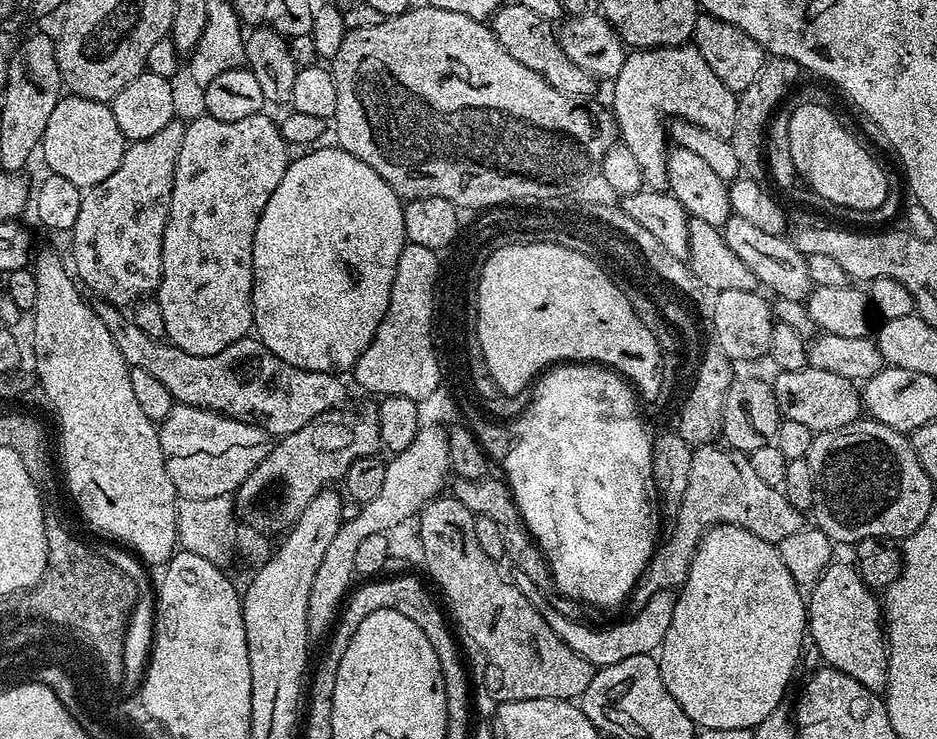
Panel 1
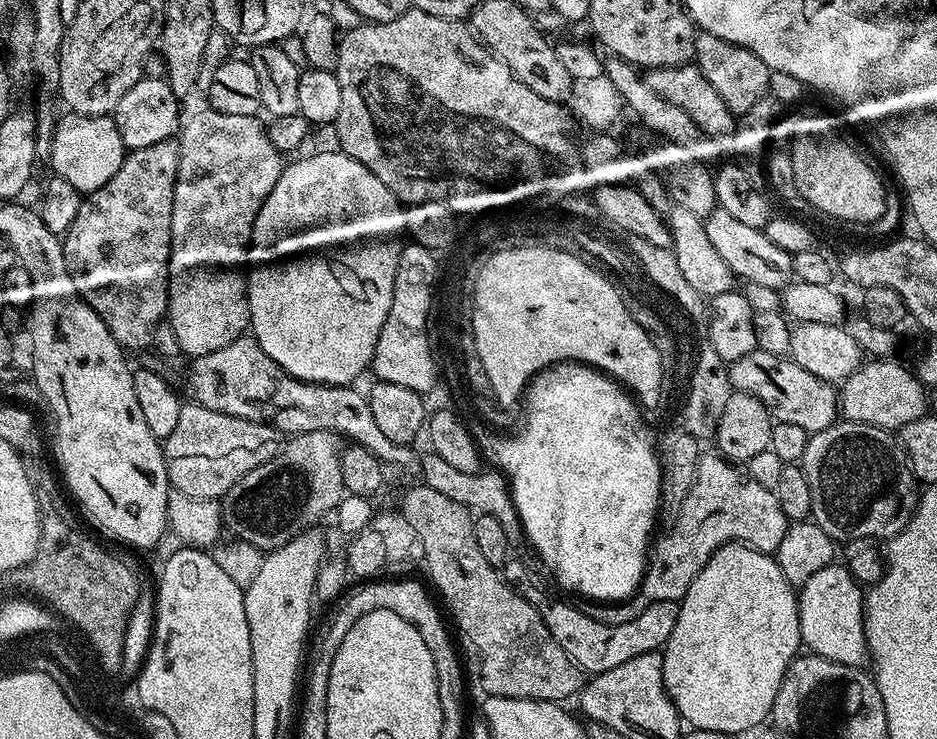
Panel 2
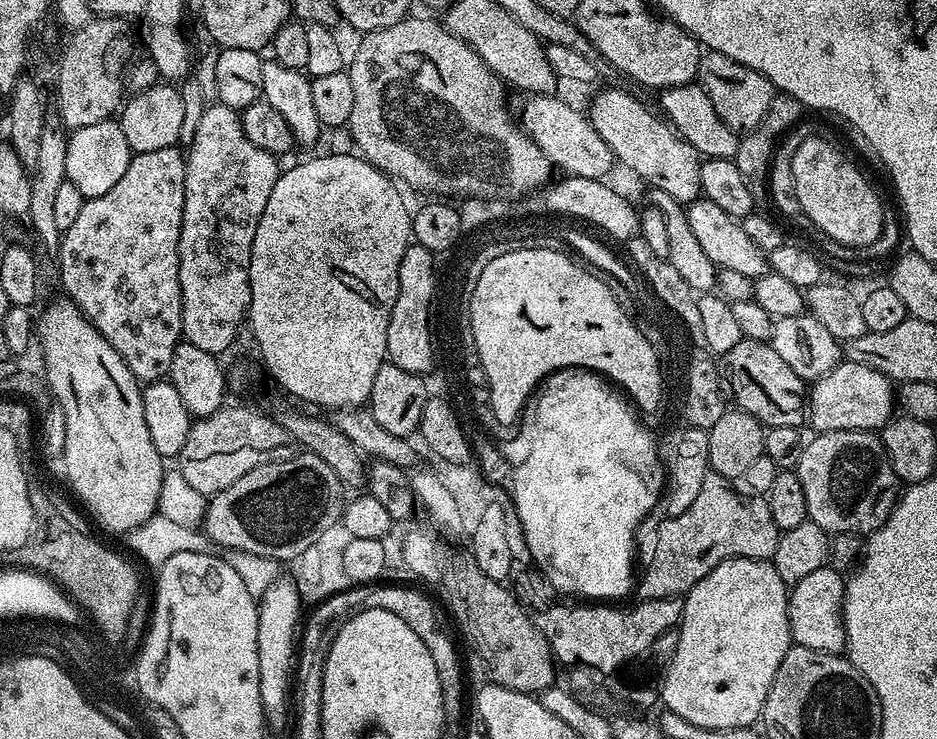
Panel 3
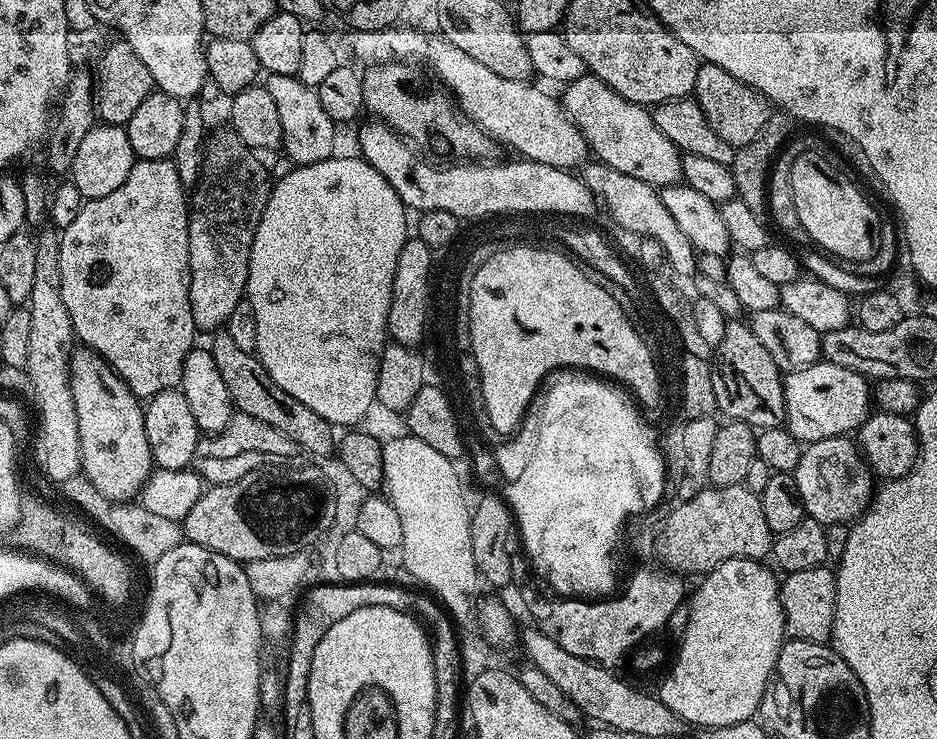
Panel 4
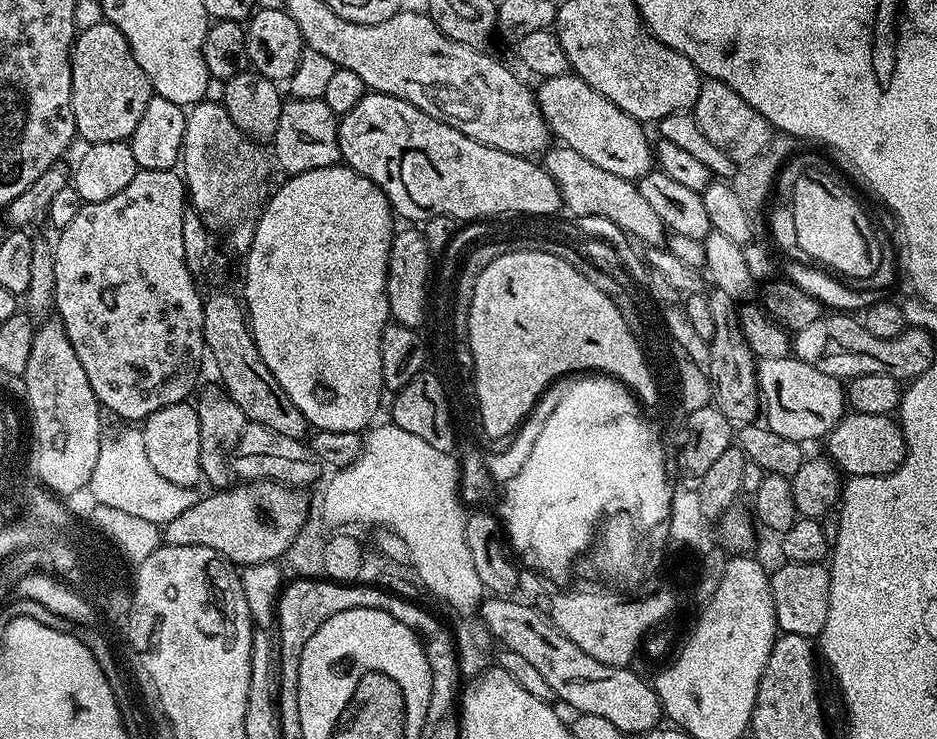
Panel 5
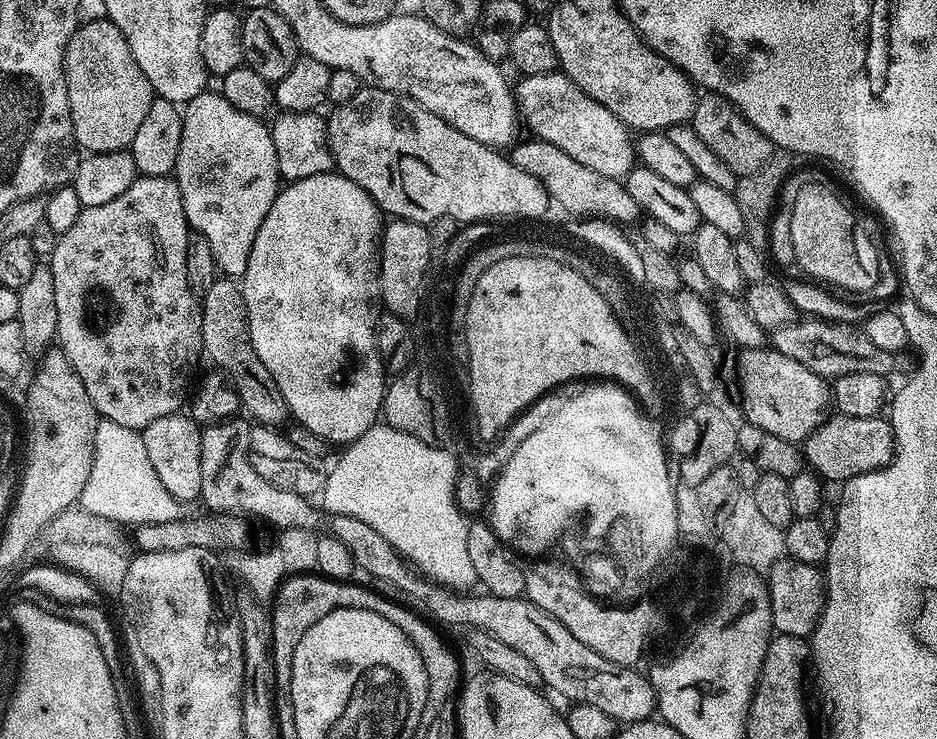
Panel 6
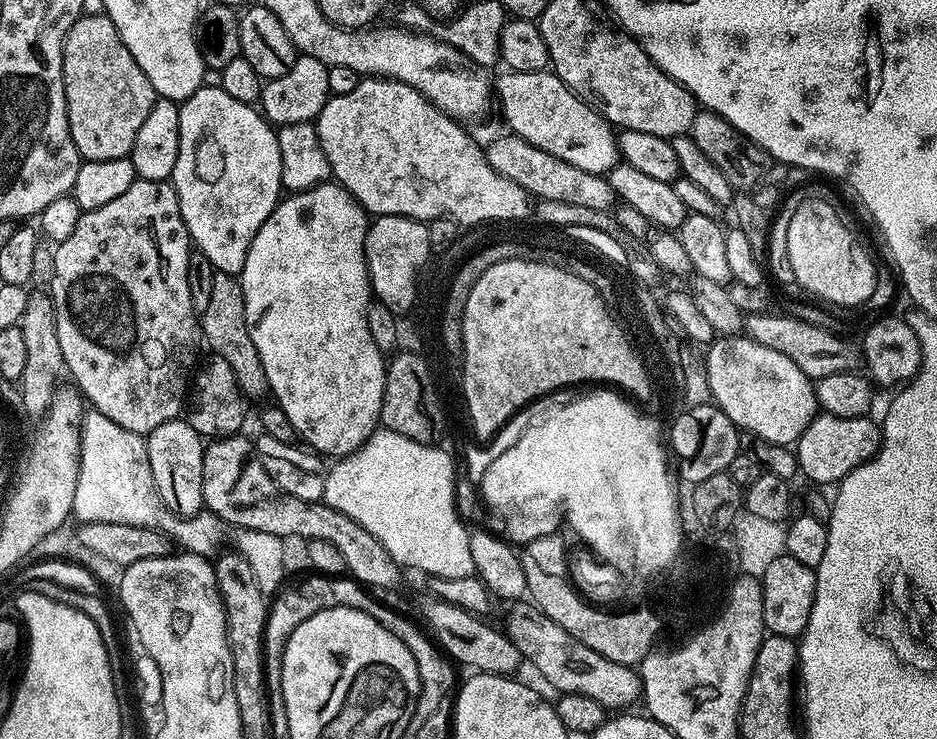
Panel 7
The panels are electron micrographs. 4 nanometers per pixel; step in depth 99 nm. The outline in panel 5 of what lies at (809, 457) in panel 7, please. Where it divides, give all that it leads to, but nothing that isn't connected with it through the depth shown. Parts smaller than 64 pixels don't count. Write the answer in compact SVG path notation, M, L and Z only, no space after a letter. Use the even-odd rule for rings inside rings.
M849 411L826 437L827 455L841 473L854 476L888 476L903 462L908 452L904 431L892 416Z

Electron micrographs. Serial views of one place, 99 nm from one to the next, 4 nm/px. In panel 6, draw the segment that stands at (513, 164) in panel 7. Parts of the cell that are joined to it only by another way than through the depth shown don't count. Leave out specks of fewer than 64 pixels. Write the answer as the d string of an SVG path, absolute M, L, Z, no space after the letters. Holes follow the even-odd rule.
M528 138L525 144L519 144L517 143L510 152L514 166L533 176L547 190L549 201L555 207L557 204L558 207L565 208L570 214L569 217L600 217L619 226L632 226L636 224L636 219L641 219L638 202L630 198L620 180L598 174L598 170L590 170L590 166L582 166L582 162L574 162L570 154L558 150L558 146L554 146L549 140Z

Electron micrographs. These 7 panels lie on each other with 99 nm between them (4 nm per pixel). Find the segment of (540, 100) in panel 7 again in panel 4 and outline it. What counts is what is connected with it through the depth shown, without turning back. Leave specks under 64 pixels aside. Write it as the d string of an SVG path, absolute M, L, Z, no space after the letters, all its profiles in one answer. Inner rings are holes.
M585 74L582 78L567 85L563 92L562 107L564 111L576 123L578 130L586 138L591 155L599 163L610 166L630 178L638 178L638 182L651 184L657 190L669 188L671 184L681 183L684 175L682 153L674 146L674 142L670 142L670 138L666 138L666 134L662 134L662 130L658 130L658 126L654 126L652 113L645 105L635 104L622 98L622 94L618 94L610 86L606 86L606 82L602 82L591 74Z

